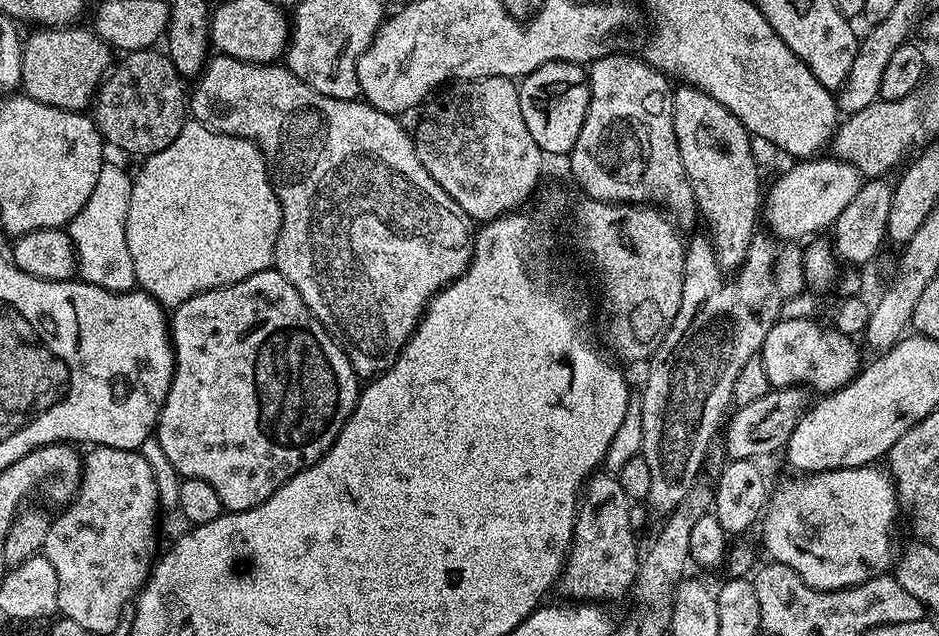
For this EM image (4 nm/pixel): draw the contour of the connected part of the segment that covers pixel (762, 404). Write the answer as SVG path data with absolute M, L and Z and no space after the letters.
M800 386L795 388L772 388L758 402L741 404L727 417L722 432L727 459L759 461L759 456L768 456L771 452L783 449L793 433L794 426L801 419L810 404L809 393Z

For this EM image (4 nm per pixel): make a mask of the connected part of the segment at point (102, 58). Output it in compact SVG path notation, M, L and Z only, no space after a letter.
M40 28L26 36L20 49L23 95L67 112L84 112L93 103L100 81L113 67L114 52L95 31L85 28Z

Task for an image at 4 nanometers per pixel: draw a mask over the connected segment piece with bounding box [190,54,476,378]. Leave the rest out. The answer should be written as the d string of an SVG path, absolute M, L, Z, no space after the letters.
M219 54L213 55L208 63L204 66L204 71L200 73L196 84L191 85L190 88L190 116L195 123L204 124L207 128L212 128L214 131L221 132L224 135L242 136L248 140L255 141L258 150L264 155L265 166L268 168L268 181L272 184L274 194L280 203L282 210L282 226L278 234L278 242L274 250L274 268L275 271L282 274L282 278L286 278L286 282L290 282L290 286L294 286L294 290L298 290L298 294L302 294L302 302L306 302L306 306L310 310L310 314L314 314L314 318L318 318L318 322L322 322L325 330L334 337L338 342L338 346L346 354L346 358L350 358L350 366L360 378L375 378L380 373L385 372L386 369L396 360L396 356L404 348L404 344L412 336L412 332L424 316L424 311L428 308L428 303L437 292L443 288L454 283L463 272L468 271L468 263L472 261L472 253L476 250L476 237L474 235L474 222L466 214L466 210L462 210L462 206L458 206L458 202L454 202L454 198L450 198L450 194L446 194L446 190L442 190L442 186L438 186L438 182L434 182L434 178L430 178L430 174L420 165L420 159L416 153L415 139L399 124L397 117L390 112L383 112L375 108L373 104L365 102L363 99L357 98L355 100L339 100L338 98L330 98L326 94L318 94L318 90L314 90L310 86L306 86L306 82L302 82L287 66L281 66L279 63L273 62L270 64L251 64L250 62L242 62L238 58L230 58L229 56L221 56Z

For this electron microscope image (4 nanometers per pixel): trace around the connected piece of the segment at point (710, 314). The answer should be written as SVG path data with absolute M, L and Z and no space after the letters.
M757 234L752 239L744 265L731 278L726 278L724 269L716 261L716 251L707 235L694 237L684 249L682 306L666 338L650 358L644 397L638 400L642 412L642 455L646 458L646 466L650 466L650 494L646 504L663 514L671 513L684 501L686 494L697 487L696 475L704 464L704 455L712 439L715 436L717 439L732 404L734 378L738 378L742 366L759 353L762 342L766 342L766 334L770 334L770 326L781 319L784 303L805 289L801 245L781 242L771 234L765 236Z

